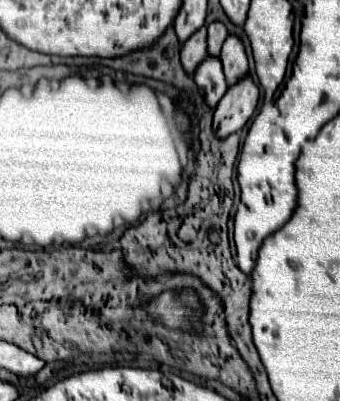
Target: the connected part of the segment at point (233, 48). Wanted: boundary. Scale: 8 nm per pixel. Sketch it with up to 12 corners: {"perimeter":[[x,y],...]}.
{"perimeter":[[227,35],[219,57],[229,85],[247,73],[245,45]]}

